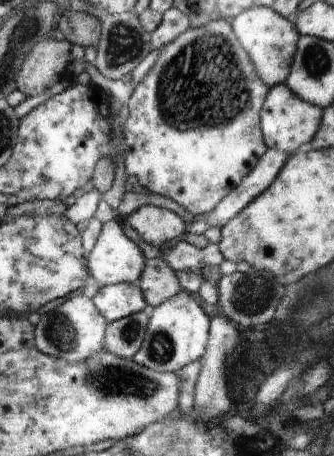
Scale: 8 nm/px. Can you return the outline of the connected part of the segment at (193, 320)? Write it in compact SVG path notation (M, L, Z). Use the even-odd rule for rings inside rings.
M178 291L172 299L150 308L146 334L139 353L131 361L153 371L175 372L204 355L209 341L209 317L197 296Z

